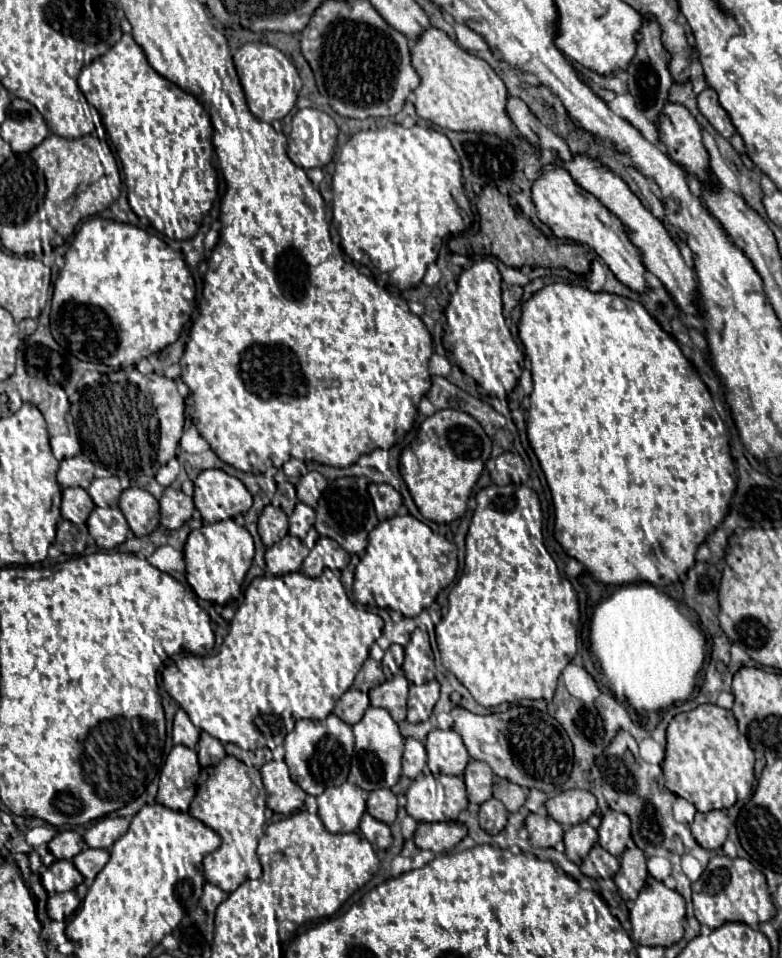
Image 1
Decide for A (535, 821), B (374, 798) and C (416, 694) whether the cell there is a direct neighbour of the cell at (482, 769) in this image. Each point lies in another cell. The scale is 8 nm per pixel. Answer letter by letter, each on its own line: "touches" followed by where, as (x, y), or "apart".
A: apart
B: apart
C: apart

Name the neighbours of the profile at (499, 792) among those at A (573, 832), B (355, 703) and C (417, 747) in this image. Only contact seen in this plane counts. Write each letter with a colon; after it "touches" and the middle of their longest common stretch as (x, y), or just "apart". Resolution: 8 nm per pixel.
A: apart
B: apart
C: apart

